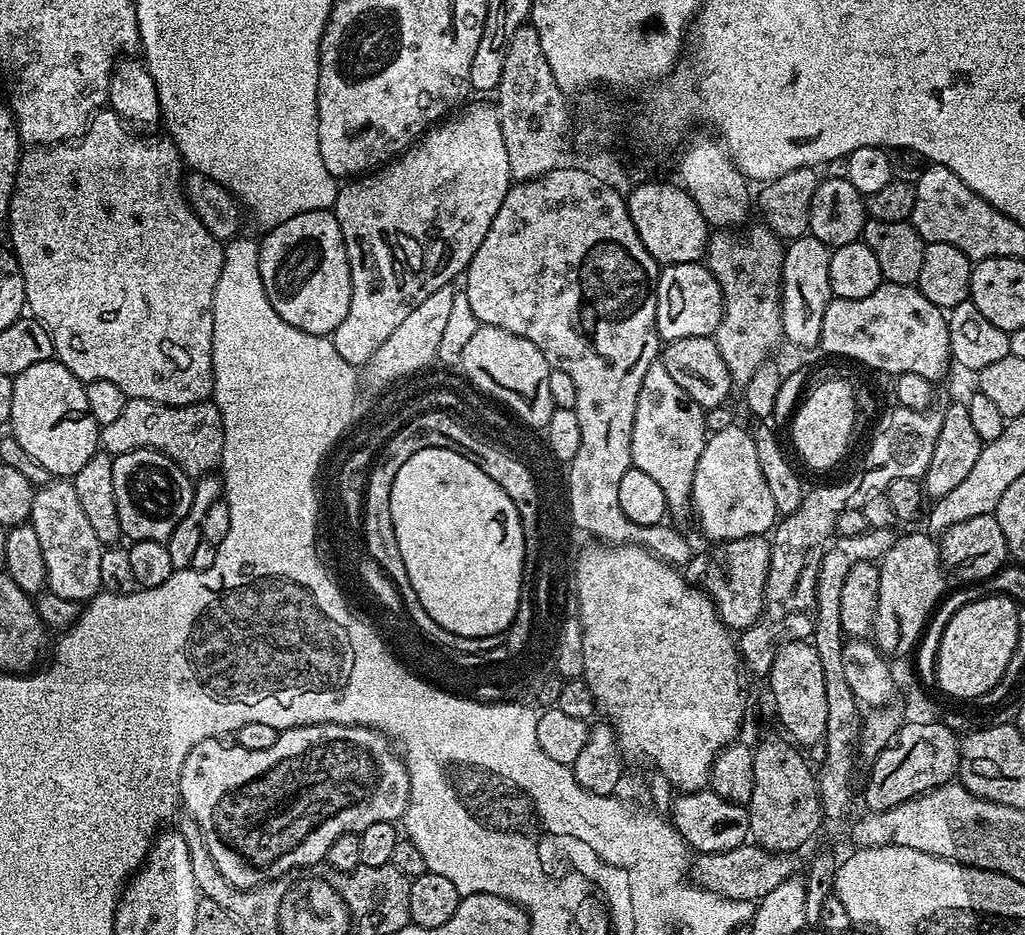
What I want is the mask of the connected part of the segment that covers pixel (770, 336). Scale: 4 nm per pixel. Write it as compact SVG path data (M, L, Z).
M763 222L751 224L749 223L743 230L713 231L709 235L706 249L708 269L714 274L724 299L722 318L716 327L714 339L718 346L718 354L722 354L722 362L726 362L726 370L730 370L730 378L736 386L748 384L750 378L754 378L758 366L769 363L773 359L772 351L784 340L780 309L780 279L784 265L784 250L778 250L778 245L782 241L775 232L770 231L767 224Z

